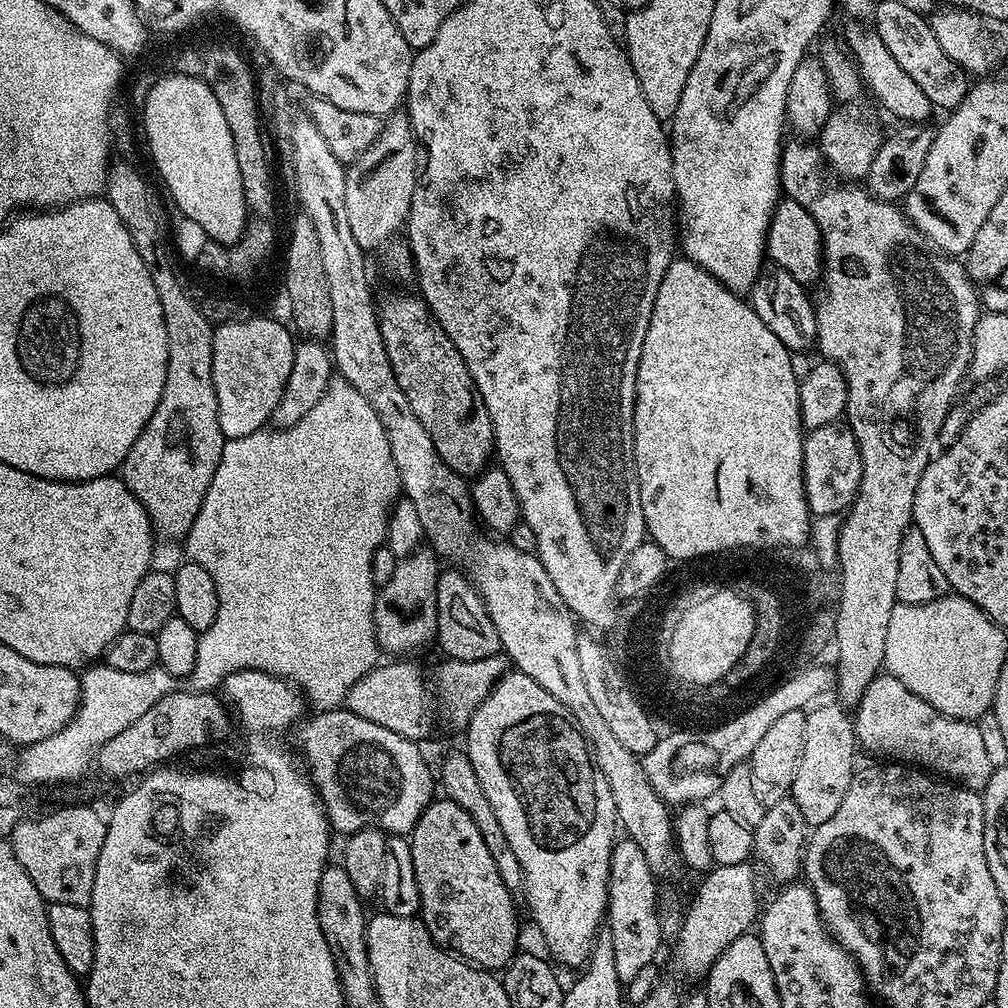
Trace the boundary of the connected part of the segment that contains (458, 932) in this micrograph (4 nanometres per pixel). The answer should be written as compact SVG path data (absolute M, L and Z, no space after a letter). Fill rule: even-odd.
M433 799L413 826L410 843L420 891L418 916L432 939L455 950L477 968L507 968L518 951L516 939L520 936L516 904L512 901L514 892L498 875L474 818L453 800Z

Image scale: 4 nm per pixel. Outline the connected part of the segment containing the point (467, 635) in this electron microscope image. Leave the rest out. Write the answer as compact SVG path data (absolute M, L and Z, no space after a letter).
M441 571L436 580L438 590L438 626L436 640L445 653L445 657L453 660L477 660L497 655L501 651L498 630L494 630L494 622L490 622L490 614L486 614L486 606L477 594L476 587L463 571Z

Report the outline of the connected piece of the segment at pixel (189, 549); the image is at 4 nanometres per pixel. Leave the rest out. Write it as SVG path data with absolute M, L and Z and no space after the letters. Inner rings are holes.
M339 378L333 379L328 389L322 394L322 398L318 398L318 402L314 402L314 406L310 406L309 412L302 418L298 418L298 422L294 422L294 426L279 430L261 430L254 434L246 434L246 438L225 440L222 446L222 458L218 458L218 470L214 470L214 478L210 482L210 490L206 490L206 498L194 518L194 526L190 526L188 535L182 541L184 552L188 555L185 557L191 563L202 566L202 570L206 570L206 574L210 574L210 578L214 578L214 586L218 586L218 618L214 618L214 622L205 632L199 633L198 658L196 659L194 670L186 677L187 687L194 692L210 692L219 689L223 685L224 679L230 674L241 672L247 668L253 668L271 676L281 676L282 679L295 684L300 689L309 709L316 712L328 712L331 708L341 707L347 701L350 686L354 686L354 682L358 682L358 678L365 676L378 663L378 657L376 657L378 645L376 642L376 631L374 630L374 606L376 605L378 588L372 582L372 558L376 553L376 549L384 544L384 535L388 529L388 516L391 514L397 500L401 499L401 496L402 489L400 487L400 479L398 478L398 470L394 466L394 458L390 458L390 446L386 442L384 427L378 422L378 416L374 414L374 410L366 402L366 398L362 398L362 394L358 394L358 390L354 390L352 384L348 384L345 380Z

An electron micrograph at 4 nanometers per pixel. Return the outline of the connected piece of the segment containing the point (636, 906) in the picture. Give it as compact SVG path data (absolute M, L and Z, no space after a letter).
M627 838L617 839L610 854L610 874L608 875L608 906L606 909L606 930L614 942L614 967L618 970L621 985L628 985L630 978L642 971L642 966L653 963L660 948L662 933L660 930L660 904L656 900L657 876L650 870L638 842Z

